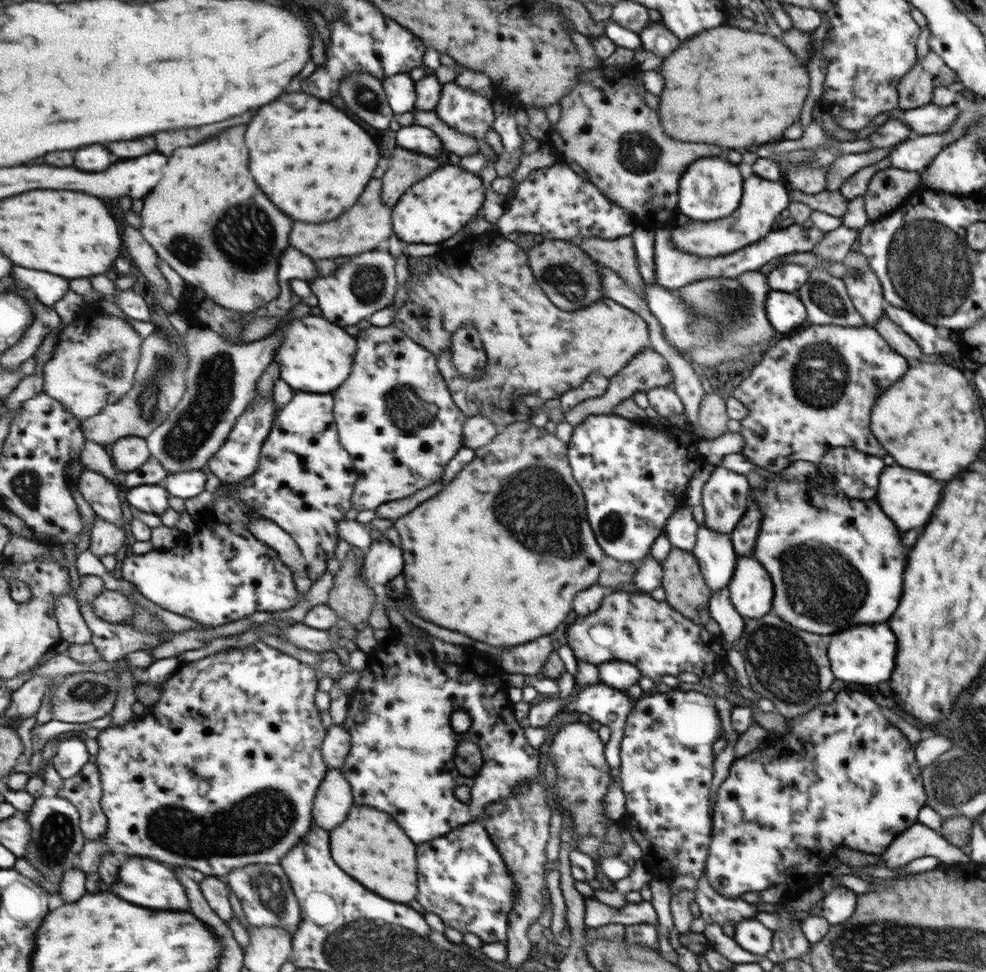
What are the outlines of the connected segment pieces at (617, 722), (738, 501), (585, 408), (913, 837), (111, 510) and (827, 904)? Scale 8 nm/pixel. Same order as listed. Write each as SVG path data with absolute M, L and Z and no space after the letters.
M603 683L586 684L579 689L573 700L565 704L563 711L579 711L600 725L609 727L610 737L606 744L606 762L618 768L618 755L622 732L628 713L634 706L626 691L615 690Z
M716 466L701 489L705 528L729 536L749 505L751 487L745 475Z
M651 346L645 347L641 352L633 355L633 358L627 362L625 368L621 368L617 374L608 378L608 387L603 395L596 398L583 400L581 403L565 410L564 422L577 427L585 417L597 416L597 414L610 414L615 404L619 404L621 400L633 397L635 393L645 393L646 390L657 386L665 386L672 380L671 369L668 368L666 360L658 354Z
M915 822L890 842L886 852L878 855L878 864L895 870L921 856L935 856L939 862L946 864L965 863L970 860L957 846L943 840L927 825Z
M85 468L77 482L77 488L82 498L92 507L95 516L113 524L123 525L128 521L127 511L119 500L119 490L110 478Z
M834 886L820 902L820 917L825 919L830 925L841 925L855 913L857 896L843 886Z

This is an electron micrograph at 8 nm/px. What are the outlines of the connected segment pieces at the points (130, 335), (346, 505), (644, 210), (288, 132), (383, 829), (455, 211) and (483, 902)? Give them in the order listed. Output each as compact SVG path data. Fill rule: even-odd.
M99 313L97 320L81 318L79 324L61 327L52 355L44 362L44 392L55 400L59 400L67 411L81 422L103 413L107 406L119 403L119 400L123 399L133 388L142 357L143 341L139 332L125 318L119 318L113 314Z
M294 392L294 397L275 418L271 435L262 448L259 470L238 483L221 482L214 493L224 494L226 490L231 490L231 495L219 495L210 507L196 514L199 530L195 534L182 533L179 543L173 548L153 549L142 555L126 554L121 578L133 583L138 592L161 608L189 616L207 627L219 627L243 620L255 612L281 612L293 608L298 601L294 570L283 562L272 546L257 540L247 526L253 514L258 514L259 517L272 520L293 536L308 560L326 561L335 558L340 539L337 526L353 507L358 472L355 471L354 458L339 442L334 407L332 394Z
M600 61L598 66L590 70L579 71L578 85L559 99L559 119L551 126L545 140L565 160L578 164L588 180L595 182L594 185L599 186L607 198L611 198L610 202L633 213L640 224L677 214L678 182L685 167L701 156L721 154L721 148L711 144L687 144L669 138L661 130L660 118L657 118L655 109L647 106L642 92L646 90L641 85L640 73L628 66L605 66Z
M283 96L259 110L247 130L251 172L263 192L293 220L329 222L349 210L371 180L379 150L343 110L319 98Z
M355 806L349 818L335 832L331 832L331 850L335 854L335 862L339 862L347 874L355 874L355 878L359 878L367 890L403 905L411 902L417 892L413 848L415 846L393 822L393 818L371 806Z
M443 164L431 176L425 176L409 187L399 198L395 208L394 235L407 244L439 244L453 236L465 222L469 222L483 202L483 184L477 176L459 168L459 165Z
M473 820L442 837L419 844L418 904L424 913L437 915L445 927L455 928L462 935L464 932L475 934L482 944L506 943L509 916L515 897L515 884L510 872L499 851L490 842L487 830L477 820Z

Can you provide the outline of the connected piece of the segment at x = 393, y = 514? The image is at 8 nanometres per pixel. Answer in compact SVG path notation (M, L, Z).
M442 479L436 480L434 484L418 490L418 492L413 493L410 497L384 502L383 505L379 505L378 508L374 509L374 516L394 521L407 514L410 510L413 510L413 507L417 506L420 502L435 496L444 486L445 482L442 482Z

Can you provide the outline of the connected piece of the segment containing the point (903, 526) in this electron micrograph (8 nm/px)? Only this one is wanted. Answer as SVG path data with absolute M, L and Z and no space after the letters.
M887 466L878 478L874 499L885 514L891 514L892 522L899 522L895 524L895 528L904 533L913 528L917 530L917 526L920 528L927 524L933 508L939 502L939 496L941 496L941 482L919 474L917 470Z

